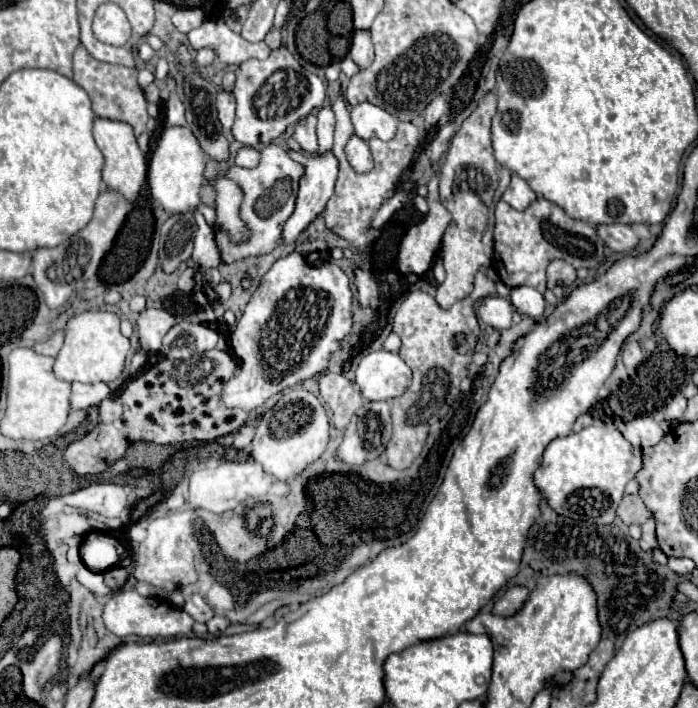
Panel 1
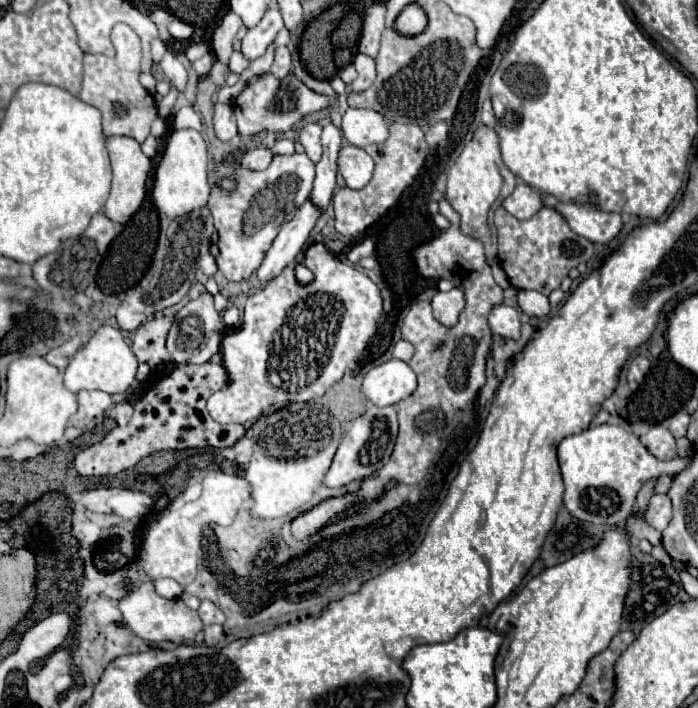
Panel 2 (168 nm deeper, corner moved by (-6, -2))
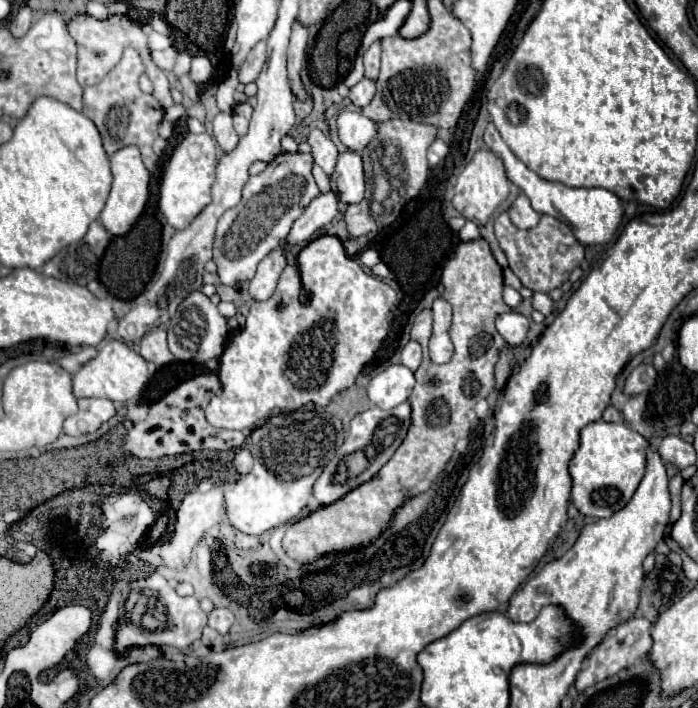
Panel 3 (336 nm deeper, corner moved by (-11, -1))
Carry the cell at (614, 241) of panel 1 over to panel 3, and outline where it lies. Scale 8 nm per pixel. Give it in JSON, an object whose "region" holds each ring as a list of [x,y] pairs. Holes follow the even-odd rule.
{"region":[[[493,122],[487,124],[487,128],[483,132],[483,142],[485,142],[487,150],[491,150],[493,154],[497,154],[503,160],[507,180],[513,182],[531,200],[533,210],[539,212],[539,214],[547,214],[547,216],[553,216],[553,218],[559,218],[561,222],[565,222],[573,230],[573,234],[575,234],[575,238],[581,246],[607,244],[613,238],[613,234],[617,232],[617,226],[623,218],[623,204],[621,204],[623,200],[617,198],[613,192],[603,190],[603,188],[569,188],[561,182],[549,182],[549,180],[539,178],[519,158],[515,158],[511,148],[503,142],[499,132],[495,130]]]}

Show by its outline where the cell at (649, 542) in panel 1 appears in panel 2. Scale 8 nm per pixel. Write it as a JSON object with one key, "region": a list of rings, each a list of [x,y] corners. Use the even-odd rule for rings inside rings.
{"region":[[[654,495],[648,503],[648,513],[646,513],[646,519],[650,521],[650,525],[654,525],[658,531],[662,531],[668,523],[670,515],[672,515],[670,499],[666,495]],[[658,513],[666,513],[666,519],[662,519],[662,515],[658,515]]]}

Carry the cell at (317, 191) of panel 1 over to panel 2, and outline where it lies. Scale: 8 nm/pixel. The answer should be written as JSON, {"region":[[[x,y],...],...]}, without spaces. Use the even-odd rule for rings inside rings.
{"region":[[[306,199],[306,203],[296,211],[294,219],[284,223],[284,227],[280,229],[266,259],[258,269],[258,279],[262,281],[274,279],[290,261],[294,261],[304,251],[308,235],[314,229],[320,215],[322,209],[312,199]]]}

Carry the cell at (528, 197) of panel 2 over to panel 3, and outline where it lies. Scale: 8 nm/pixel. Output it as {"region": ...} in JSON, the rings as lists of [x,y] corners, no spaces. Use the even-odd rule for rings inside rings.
{"region":[[[521,194],[517,196],[517,200],[513,202],[513,206],[509,208],[509,218],[511,222],[521,228],[521,230],[529,230],[529,228],[535,228],[537,222],[539,222],[539,214],[531,208],[531,204],[527,202],[527,196]]]}

